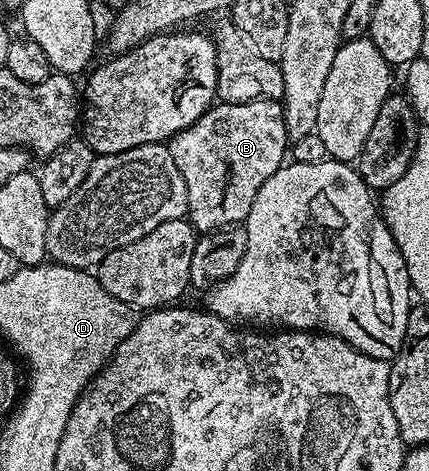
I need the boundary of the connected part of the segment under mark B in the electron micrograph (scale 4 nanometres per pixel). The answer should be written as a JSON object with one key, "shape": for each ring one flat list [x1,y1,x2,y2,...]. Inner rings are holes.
{"shape":[[256,99,246,103,214,102,212,107,187,129,168,140,171,161,183,173,187,185,187,218,199,233,220,227,244,224,255,205,255,193,287,159,289,134,285,131,285,113,275,99]]}

